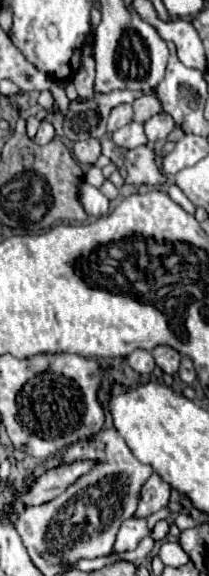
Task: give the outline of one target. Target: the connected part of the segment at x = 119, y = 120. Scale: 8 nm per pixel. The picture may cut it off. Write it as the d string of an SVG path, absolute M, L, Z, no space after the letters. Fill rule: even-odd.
M121 103L121 105L113 107L111 115L109 115L109 121L107 121L107 133L131 123L131 119L133 119L133 109L131 109L129 103Z

